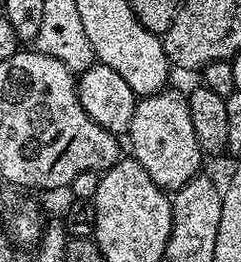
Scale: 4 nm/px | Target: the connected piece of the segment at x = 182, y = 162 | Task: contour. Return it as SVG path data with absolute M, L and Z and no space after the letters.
M164 88L158 94L140 97L135 103L129 131L130 153L141 164L141 168L149 172L153 184L160 186L165 192L182 188L190 178L200 173L199 165L205 161L203 149L197 144L197 135L193 133L187 94L171 89Z

